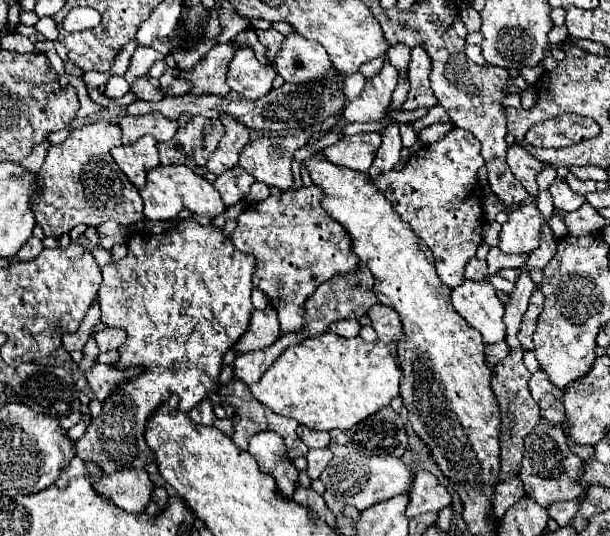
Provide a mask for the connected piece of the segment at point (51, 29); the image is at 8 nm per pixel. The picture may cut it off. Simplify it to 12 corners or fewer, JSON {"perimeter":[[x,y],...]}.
{"perimeter":[[41,18],[35,30],[49,42],[57,40],[57,28],[51,18]]}

